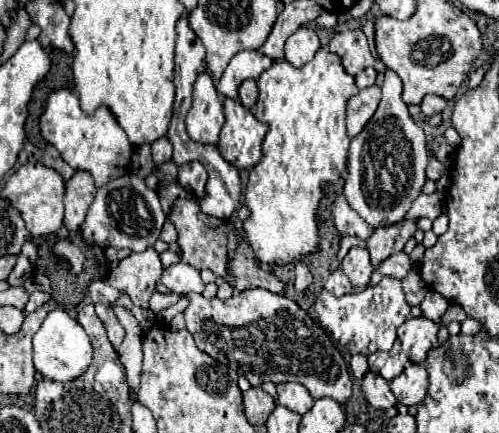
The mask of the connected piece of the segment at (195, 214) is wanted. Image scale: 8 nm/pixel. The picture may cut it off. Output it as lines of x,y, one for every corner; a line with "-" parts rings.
178,197
170,211
168,211
168,219
172,221
172,225
178,231
178,247
182,251
182,261
192,265
194,269
210,269
214,271
214,275
224,277
226,273
226,265
228,265
228,257
226,257
226,239
228,233
234,229
232,223
222,221
222,219
214,219
210,215
204,215
200,211
200,205
196,199
188,199
188,197

